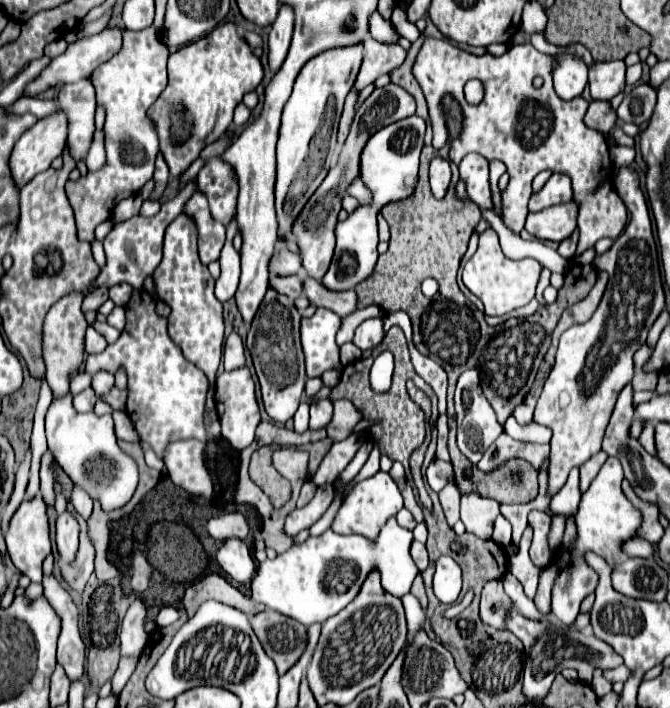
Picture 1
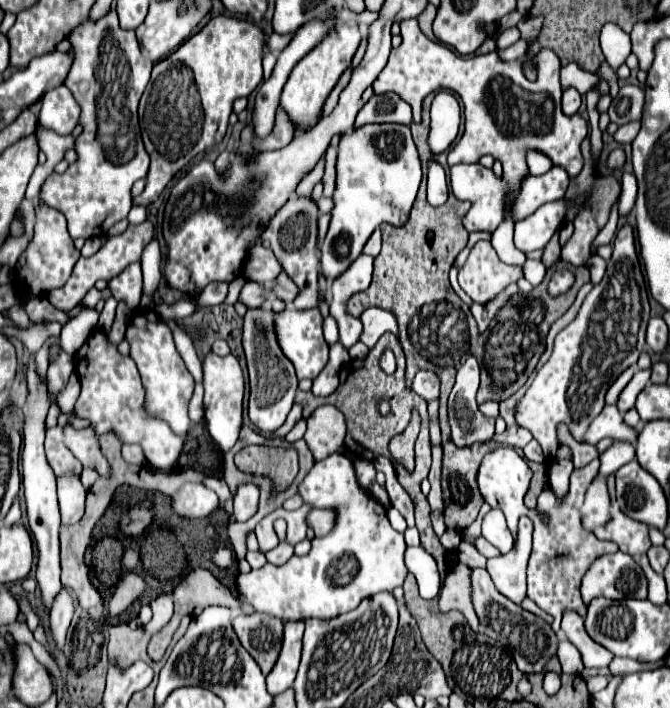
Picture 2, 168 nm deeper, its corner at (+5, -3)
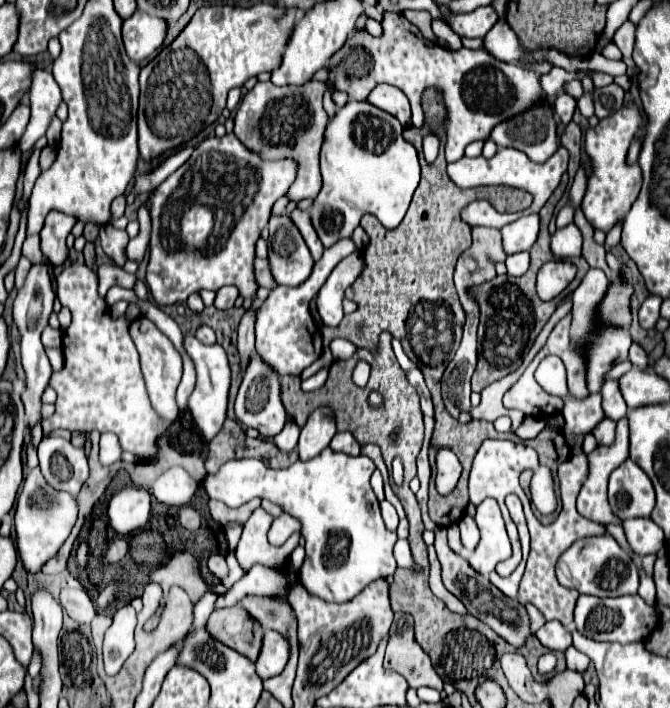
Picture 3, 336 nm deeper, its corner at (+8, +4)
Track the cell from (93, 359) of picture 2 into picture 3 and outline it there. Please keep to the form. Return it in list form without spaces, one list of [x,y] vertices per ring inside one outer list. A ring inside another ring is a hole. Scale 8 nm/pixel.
[[[74,262],[66,266],[56,276],[56,284],[56,296],[62,306],[70,308],[72,324],[62,336],[64,366],[50,376],[50,386],[56,390],[58,400],[56,412],[48,422],[52,428],[64,428],[70,432],[114,432],[122,450],[128,450],[138,458],[154,456],[158,452],[156,440],[166,432],[166,426],[146,396],[138,352],[128,332],[130,320],[126,314],[112,318],[110,306],[98,296],[98,274],[86,264]]]

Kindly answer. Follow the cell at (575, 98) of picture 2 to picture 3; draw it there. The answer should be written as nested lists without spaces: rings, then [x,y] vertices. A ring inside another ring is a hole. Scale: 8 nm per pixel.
[[[560,94],[560,96],[556,98],[554,108],[556,108],[556,114],[558,114],[560,122],[562,122],[562,124],[568,124],[568,122],[572,120],[574,110],[576,110],[576,100],[574,100],[572,96],[568,96],[568,94]]]

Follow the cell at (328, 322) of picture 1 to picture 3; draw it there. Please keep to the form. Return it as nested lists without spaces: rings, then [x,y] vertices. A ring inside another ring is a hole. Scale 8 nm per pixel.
[[[352,238],[346,240],[338,240],[338,244],[330,246],[324,250],[322,260],[318,260],[312,268],[312,274],[306,282],[302,282],[300,286],[294,288],[286,288],[286,286],[276,286],[270,290],[270,296],[258,306],[256,310],[256,324],[254,324],[254,332],[256,332],[256,352],[262,358],[262,362],[268,368],[274,368],[280,372],[280,376],[290,374],[290,376],[300,376],[304,368],[308,368],[320,354],[322,354],[322,336],[320,330],[316,328],[316,324],[312,322],[310,316],[310,300],[316,296],[316,292],[322,288],[322,284],[326,282],[326,278],[330,276],[330,272],[334,270],[334,266],[346,258],[348,254],[356,252],[356,244]]]

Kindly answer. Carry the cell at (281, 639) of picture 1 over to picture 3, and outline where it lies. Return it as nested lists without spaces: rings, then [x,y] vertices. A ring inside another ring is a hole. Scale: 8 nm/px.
[[[240,606],[220,608],[212,612],[206,630],[210,632],[210,636],[214,636],[214,640],[256,662],[262,646],[262,626]]]

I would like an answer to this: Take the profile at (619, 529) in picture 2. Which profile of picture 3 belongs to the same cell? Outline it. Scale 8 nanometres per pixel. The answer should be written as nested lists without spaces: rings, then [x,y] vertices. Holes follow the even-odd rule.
[[[622,418],[616,426],[616,438],[614,444],[610,446],[596,446],[588,456],[588,478],[582,484],[582,490],[578,494],[578,512],[592,520],[592,522],[600,522],[600,524],[610,524],[610,522],[618,522],[618,518],[612,514],[612,509],[608,502],[607,490],[608,480],[612,470],[616,470],[620,464],[624,464],[624,460],[628,458],[628,420]]]

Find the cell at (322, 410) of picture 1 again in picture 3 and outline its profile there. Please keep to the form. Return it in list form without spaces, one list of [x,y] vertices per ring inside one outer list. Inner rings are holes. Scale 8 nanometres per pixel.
[[[318,408],[306,422],[298,440],[298,456],[300,460],[310,460],[318,456],[324,448],[328,448],[332,436],[336,434],[336,424],[330,408]]]

